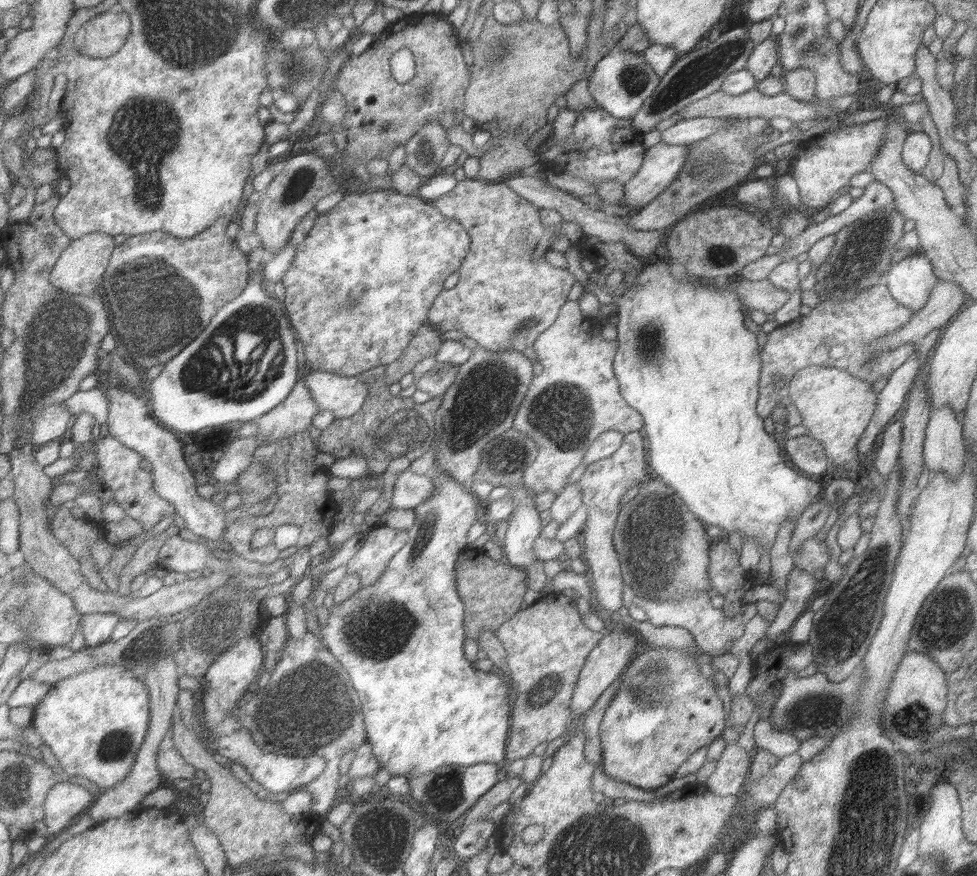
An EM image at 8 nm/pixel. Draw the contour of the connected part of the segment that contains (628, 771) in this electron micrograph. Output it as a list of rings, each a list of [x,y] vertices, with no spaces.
[[[651,646],[647,652],[639,652],[631,666],[625,670],[625,680],[611,702],[611,708],[601,724],[603,742],[603,766],[607,774],[625,784],[639,786],[647,792],[655,792],[675,778],[675,770],[685,764],[699,748],[707,748],[727,726],[723,716],[721,700],[717,698],[717,688],[707,676],[705,668],[697,666],[695,656],[667,646]]]

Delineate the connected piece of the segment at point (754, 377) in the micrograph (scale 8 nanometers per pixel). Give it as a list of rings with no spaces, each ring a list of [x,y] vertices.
[[[657,252],[657,256],[647,260],[647,268],[643,270],[643,274],[637,278],[637,284],[625,292],[621,298],[615,298],[615,320],[617,320],[617,330],[619,330],[619,356],[615,360],[615,376],[619,378],[619,384],[623,386],[623,396],[625,400],[637,408],[639,412],[643,412],[647,426],[647,444],[649,444],[649,466],[653,476],[663,478],[665,486],[671,486],[675,492],[679,492],[679,496],[683,498],[683,502],[687,504],[687,508],[691,508],[691,512],[695,516],[699,516],[699,520],[705,526],[719,526],[721,530],[735,532],[739,530],[741,540],[747,538],[755,538],[759,544],[759,552],[763,554],[765,550],[771,550],[777,530],[783,526],[785,520],[793,520],[797,522],[797,518],[801,516],[803,510],[807,510],[809,504],[813,504],[819,494],[823,492],[821,486],[817,482],[813,482],[809,476],[801,474],[799,470],[795,470],[793,466],[789,466],[783,458],[781,458],[781,440],[777,436],[769,436],[763,430],[763,418],[759,416],[759,412],[755,412],[755,400],[759,400],[759,378],[761,378],[761,358],[759,358],[759,346],[757,346],[757,336],[753,332],[747,330],[747,326],[743,326],[743,304],[739,304],[739,296],[727,288],[727,284],[719,290],[719,288],[711,288],[711,286],[697,286],[693,282],[689,282],[687,278],[689,274],[683,268],[677,268],[673,262],[669,262],[669,258],[663,252]]]

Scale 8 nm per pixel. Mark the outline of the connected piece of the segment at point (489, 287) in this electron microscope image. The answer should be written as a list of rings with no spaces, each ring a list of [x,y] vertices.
[[[463,180],[459,186],[443,196],[437,204],[437,208],[457,222],[461,222],[467,232],[473,238],[471,254],[467,256],[461,272],[461,278],[455,288],[443,290],[435,306],[429,314],[429,324],[441,328],[443,332],[463,332],[469,340],[477,342],[479,348],[493,352],[493,354],[505,354],[505,352],[519,352],[523,354],[527,348],[535,348],[539,336],[543,336],[549,328],[555,326],[559,320],[563,306],[571,302],[571,292],[575,288],[575,276],[565,268],[555,268],[547,262],[547,252],[553,250],[553,242],[557,242],[559,236],[567,236],[569,242],[577,242],[581,236],[587,236],[583,226],[575,222],[565,222],[555,228],[547,228],[541,220],[541,208],[523,198],[519,192],[515,192],[507,182],[491,182],[491,180]]]

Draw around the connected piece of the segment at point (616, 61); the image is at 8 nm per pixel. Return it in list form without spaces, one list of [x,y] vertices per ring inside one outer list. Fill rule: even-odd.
[[[617,44],[609,52],[609,56],[605,56],[597,64],[595,74],[589,80],[591,80],[591,94],[597,98],[603,110],[607,110],[611,116],[619,120],[631,120],[647,104],[647,100],[651,100],[653,92],[661,82],[661,76],[653,74],[653,68],[647,62],[645,52],[629,52]]]

